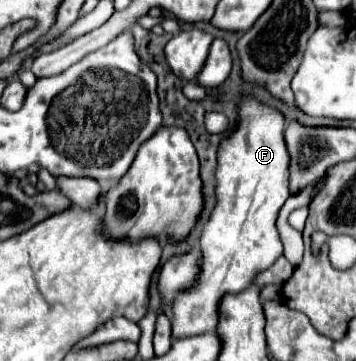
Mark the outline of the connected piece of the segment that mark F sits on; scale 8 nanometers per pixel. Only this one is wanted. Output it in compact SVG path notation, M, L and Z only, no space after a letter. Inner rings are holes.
M245 98L239 106L239 126L229 134L219 146L219 166L217 166L217 208L213 210L199 244L199 276L193 286L181 290L173 302L173 338L189 338L205 334L217 328L219 302L227 294L237 294L255 282L255 274L269 268L281 254L283 244L275 226L279 208L291 196L287 184L287 146L285 146L285 118L275 108L259 104L255 98Z

